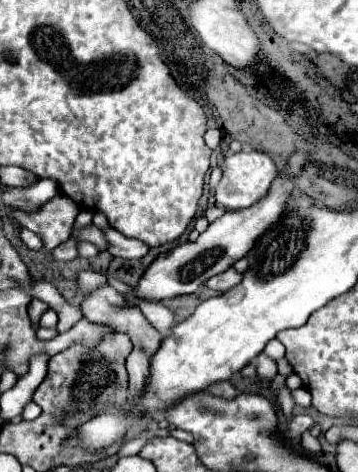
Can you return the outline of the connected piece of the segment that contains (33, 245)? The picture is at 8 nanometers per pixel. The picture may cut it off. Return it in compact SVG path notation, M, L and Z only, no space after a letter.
M21 230L21 240L31 248L31 250L41 250L43 248L43 240L31 232L31 230Z

